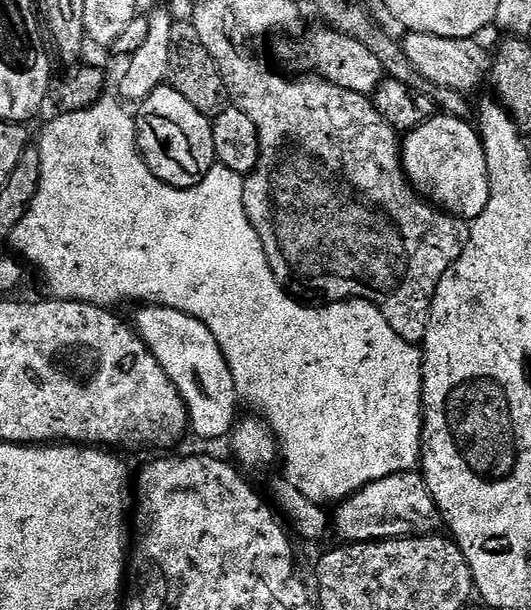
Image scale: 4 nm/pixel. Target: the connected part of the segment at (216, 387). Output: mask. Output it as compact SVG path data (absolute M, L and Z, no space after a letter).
M150 304L137 307L135 311L136 333L140 335L142 342L150 350L150 354L154 354L158 366L166 370L170 382L174 382L178 394L184 399L184 404L188 408L191 435L201 436L204 440L220 440L223 436L225 439L236 426L238 397L234 386L234 374L230 374L230 366L226 358L218 342L214 342L214 334L210 334L210 330L206 330L206 326L198 322L198 318L190 318L190 314L182 314L182 310L170 310L157 304Z

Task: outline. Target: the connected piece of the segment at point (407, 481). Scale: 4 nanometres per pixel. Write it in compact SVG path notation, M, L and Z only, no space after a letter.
M419 471L399 472L393 476L382 478L378 482L370 482L353 496L347 496L335 505L334 532L341 536L341 541L349 544L369 544L371 540L399 540L402 536L426 536L441 527L442 517L430 490L426 486L423 475Z

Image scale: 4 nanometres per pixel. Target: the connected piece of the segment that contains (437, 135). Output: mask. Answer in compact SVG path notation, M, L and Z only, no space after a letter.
M435 114L425 119L418 127L413 128L402 140L402 159L404 174L408 183L427 203L451 214L459 216L465 222L476 219L482 210L486 210L486 202L490 198L488 171L486 170L486 154L480 141L480 133L475 127L471 128L468 120L459 120L457 116Z

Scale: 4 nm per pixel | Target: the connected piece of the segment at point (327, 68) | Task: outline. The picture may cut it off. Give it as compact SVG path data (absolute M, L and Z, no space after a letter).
M327 26L312 28L304 36L301 44L293 48L284 48L280 56L292 68L305 68L305 73L315 74L319 79L330 82L334 86L342 86L342 90L354 90L354 94L371 97L378 86L385 80L386 75L381 62L368 50L362 42L356 41Z

